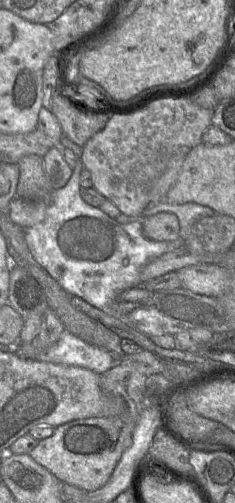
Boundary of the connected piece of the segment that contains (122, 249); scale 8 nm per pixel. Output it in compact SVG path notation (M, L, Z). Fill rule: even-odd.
M63 135L60 148L69 148L77 158L67 184L53 190L45 219L28 228L23 228L26 244L34 259L66 291L82 298L89 304L110 315L110 304L122 291L140 284L140 271L153 259L184 246L192 224L200 218L212 216L215 211L196 203L171 204L161 201L147 206L140 218L120 224L99 207L92 207L80 196L79 177L83 169L82 147ZM159 212L170 212L178 217L180 237L175 241L152 241L143 235L144 218Z

